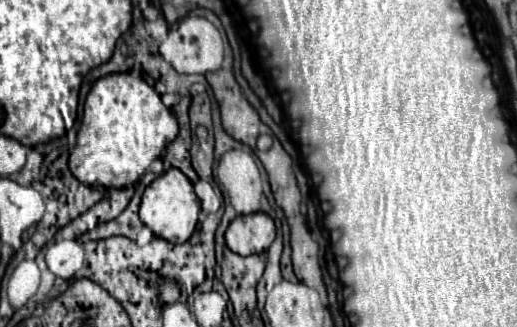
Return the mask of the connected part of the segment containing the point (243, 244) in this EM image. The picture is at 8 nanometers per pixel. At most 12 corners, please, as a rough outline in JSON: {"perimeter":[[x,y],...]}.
{"perimeter":[[265,212],[237,216],[227,232],[229,250],[263,254],[275,240]]}

